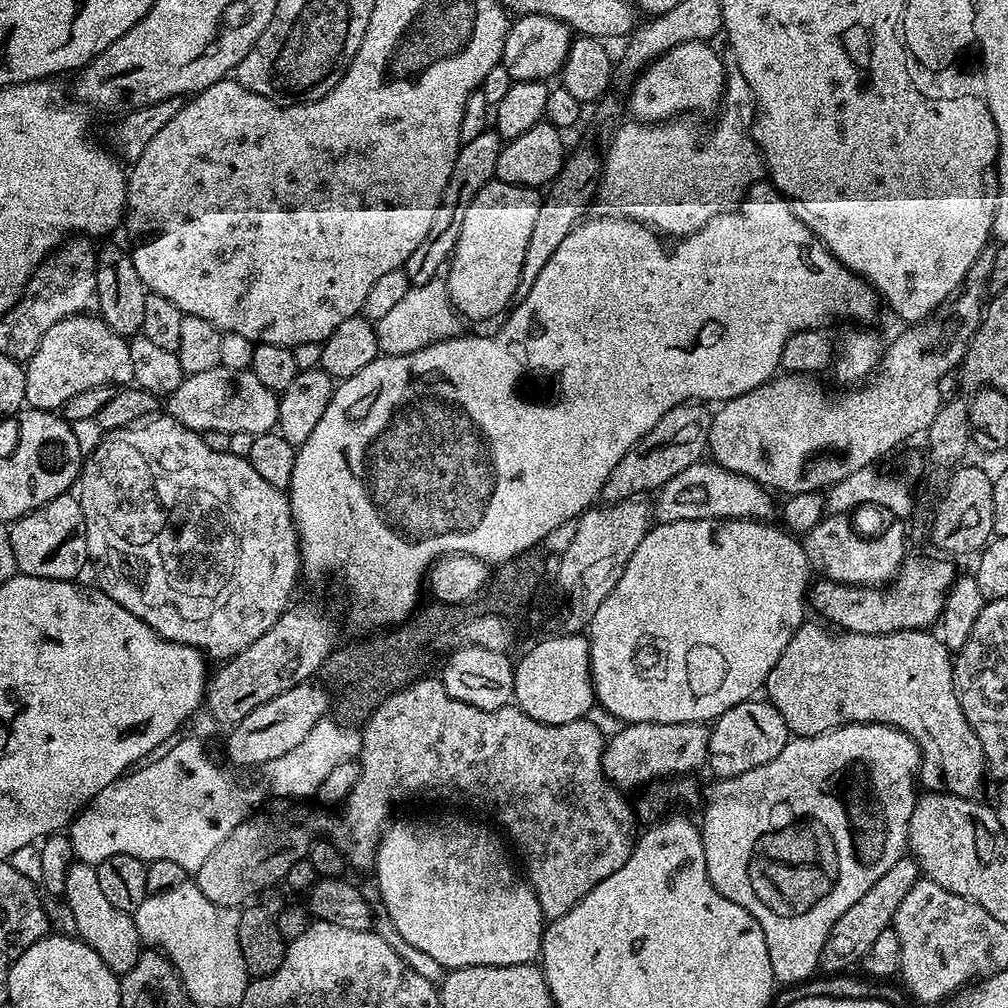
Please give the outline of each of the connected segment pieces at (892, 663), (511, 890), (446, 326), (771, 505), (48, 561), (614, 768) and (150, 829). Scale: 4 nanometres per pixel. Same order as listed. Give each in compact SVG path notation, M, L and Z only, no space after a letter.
M805 622L800 625L794 638L786 642L782 658L774 662L774 670L770 670L766 681L766 699L776 707L778 714L782 714L789 733L793 737L817 736L844 724L890 724L906 733L918 746L918 780L927 791L975 797L980 783L986 780L982 742L978 742L978 734L974 734L970 722L966 722L966 714L962 714L952 673L954 656L940 641L939 635L919 628L873 636L845 631L837 634L816 624Z
M440 816L437 820L396 820L383 829L380 844L376 847L376 888L380 891L383 911L387 912L398 934L412 947L428 954L440 963L444 970L465 968L466 966L516 966L533 963L539 957L542 938L546 927L546 917L538 906L536 895L523 879L516 877L512 864L508 861L508 852L504 849L505 841L495 836L484 824L475 824L464 816Z
M440 278L409 287L408 293L383 318L375 321L376 337L385 356L410 354L448 336L455 336L461 331L460 324L462 320L452 307L448 285Z
M701 462L686 466L682 474L674 474L654 496L654 516L659 523L683 520L759 520L772 522L778 516L778 504L772 501L773 493L763 484L726 470L715 462Z
M72 494L54 498L42 507L11 521L8 541L14 554L16 571L21 576L75 581L79 577L76 575L89 563L86 518L83 517L77 497Z
M642 722L624 726L621 732L611 737L604 745L602 766L604 774L616 785L624 790L635 784L648 784L659 776L668 778L684 778L695 768L703 769L708 759L708 734L710 728L707 723L691 724L655 724Z
M179 740L164 750L169 752L161 751L155 758L141 763L135 770L106 786L106 790L99 792L76 813L70 825L70 839L72 856L79 863L95 866L106 858L114 858L114 854L130 854L130 858L145 862L166 858L169 862L178 862L186 874L194 874L202 862L206 862L206 858L210 858L210 854L214 854L214 850L234 834L239 824L253 815L254 809L260 806L255 804L264 800L263 790L248 780L235 780L230 773L212 764L198 741Z

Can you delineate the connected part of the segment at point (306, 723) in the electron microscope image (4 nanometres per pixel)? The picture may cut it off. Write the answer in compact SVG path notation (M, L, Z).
M316 682L299 684L250 710L242 722L231 725L229 732L232 733L228 736L229 758L236 764L252 768L255 764L267 766L274 758L290 754L290 750L294 750L302 738L312 733L317 722L329 715L327 691L327 687Z

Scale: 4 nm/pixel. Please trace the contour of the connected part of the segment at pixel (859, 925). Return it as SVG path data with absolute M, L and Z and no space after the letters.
M905 854L898 862L894 862L894 866L890 866L890 870L886 870L886 874L882 874L882 878L878 878L878 882L874 882L874 886L870 886L870 890L866 890L866 894L862 894L862 898L858 898L858 902L854 902L854 906L850 906L850 910L846 910L846 914L842 914L842 918L838 918L838 922L834 922L834 926L826 938L826 946L822 946L819 971L824 974L844 974L855 969L852 967L855 964L857 967L863 961L866 950L870 950L870 946L874 946L878 934L882 934L882 930L890 927L898 906L902 904L902 898L906 898L906 894L910 894L910 886L914 886L921 876L921 870L911 855Z

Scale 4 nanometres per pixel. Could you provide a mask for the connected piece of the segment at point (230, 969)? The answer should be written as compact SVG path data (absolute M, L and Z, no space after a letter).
M195 882L174 886L174 890L151 893L134 913L140 926L141 941L163 952L172 961L190 994L220 992L235 982L236 971L239 973L242 968L238 946L239 917L236 908L223 908L210 902Z

